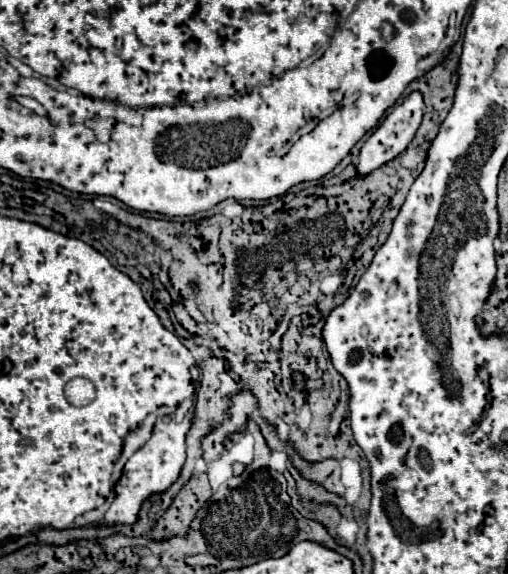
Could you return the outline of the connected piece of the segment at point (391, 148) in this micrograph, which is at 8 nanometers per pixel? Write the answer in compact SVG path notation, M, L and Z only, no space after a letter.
M411 92L401 104L397 104L391 114L381 122L381 126L365 140L361 152L359 152L359 158L355 162L355 170L357 170L357 176L367 176L371 174L373 170L381 168L383 164L387 164L389 160L393 160L395 156L399 156L407 146L409 142L413 140L419 124L421 124L421 116L423 116L425 110L425 104L421 94L419 92Z

